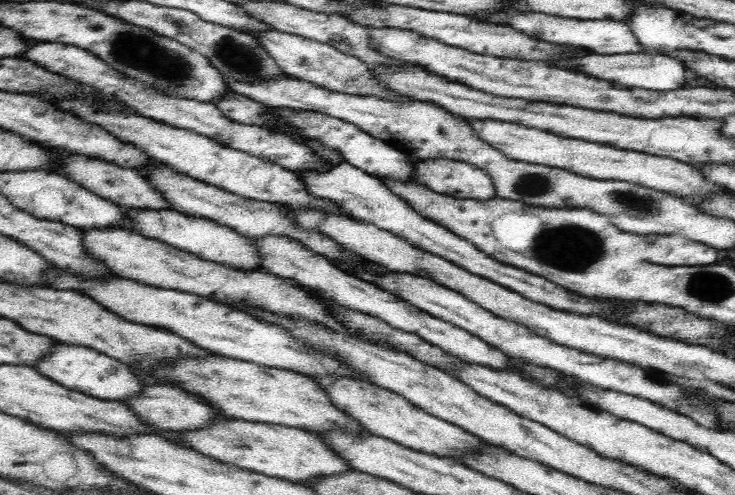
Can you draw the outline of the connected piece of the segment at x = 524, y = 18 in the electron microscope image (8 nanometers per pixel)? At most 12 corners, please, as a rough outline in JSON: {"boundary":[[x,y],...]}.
{"boundary":[[502,14],[539,40],[594,54],[638,53],[630,23]]}

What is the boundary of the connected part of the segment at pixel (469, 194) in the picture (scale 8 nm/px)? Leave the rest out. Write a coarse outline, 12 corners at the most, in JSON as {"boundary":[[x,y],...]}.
{"boundary":[[417,160],[416,175],[456,200],[496,198],[490,175],[467,162]]}

